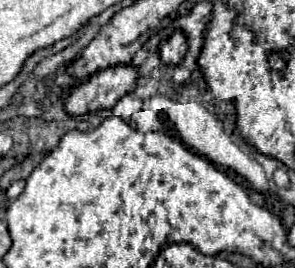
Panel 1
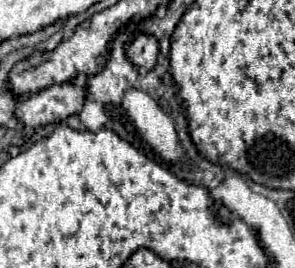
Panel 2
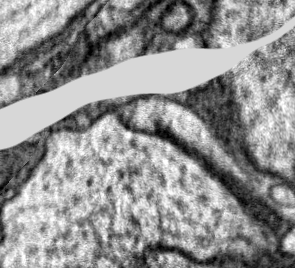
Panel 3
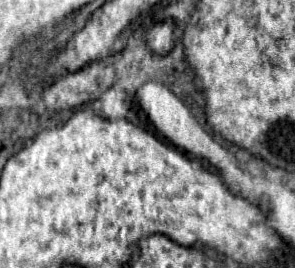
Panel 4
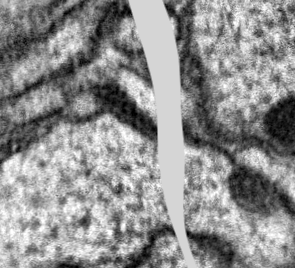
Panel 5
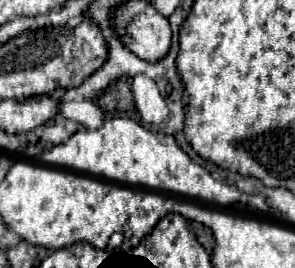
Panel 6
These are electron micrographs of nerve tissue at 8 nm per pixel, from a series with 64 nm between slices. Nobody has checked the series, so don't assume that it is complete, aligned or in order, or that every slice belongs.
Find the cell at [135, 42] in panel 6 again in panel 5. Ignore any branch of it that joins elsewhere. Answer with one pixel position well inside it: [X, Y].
[130, 33]

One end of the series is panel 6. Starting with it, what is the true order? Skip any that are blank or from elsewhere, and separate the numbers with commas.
6, 5, 2, 4, 1, 3

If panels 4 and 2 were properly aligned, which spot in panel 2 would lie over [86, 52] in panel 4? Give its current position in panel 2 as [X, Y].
[74, 63]

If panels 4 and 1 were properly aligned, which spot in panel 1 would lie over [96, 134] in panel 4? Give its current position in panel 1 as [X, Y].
[122, 143]

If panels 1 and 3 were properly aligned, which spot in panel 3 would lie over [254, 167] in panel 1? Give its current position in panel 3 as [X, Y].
[252, 182]

